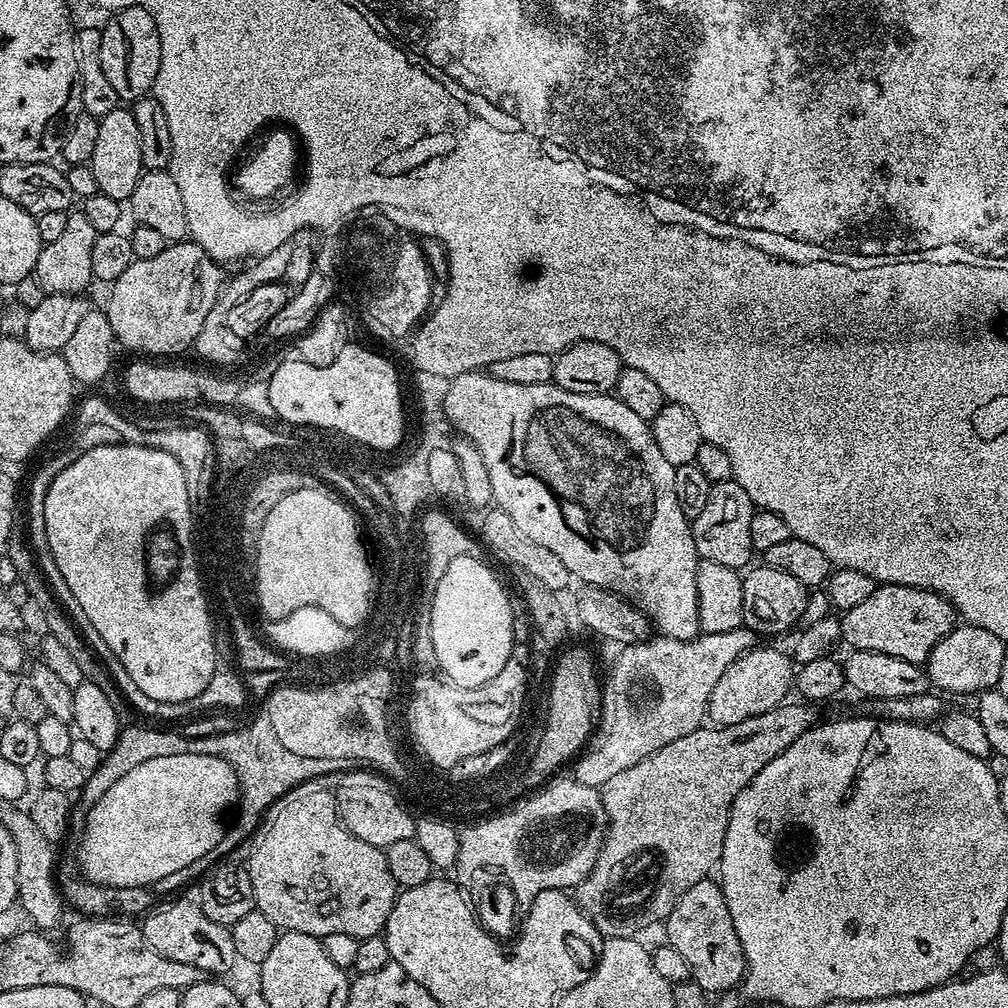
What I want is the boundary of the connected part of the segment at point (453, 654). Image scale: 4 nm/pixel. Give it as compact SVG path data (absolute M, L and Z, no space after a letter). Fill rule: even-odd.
M467 555L455 558L442 575L431 600L432 655L435 663L440 663L439 671L459 688L490 682L514 656L514 607L499 578L483 562L481 557Z

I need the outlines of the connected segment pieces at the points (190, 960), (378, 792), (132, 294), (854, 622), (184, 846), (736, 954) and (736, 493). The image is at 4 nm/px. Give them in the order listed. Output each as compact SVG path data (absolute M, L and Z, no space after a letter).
M176 900L165 908L149 911L143 917L142 931L146 942L162 958L174 958L174 962L187 962L189 966L198 966L206 974L220 974L232 963L237 963L238 957L234 950L234 938L225 925L210 922L206 914L202 914L199 903L188 900Z
M344 771L344 784L340 784L340 801L336 803L336 813L345 830L354 834L354 838L362 838L362 842L370 842L370 846L375 848L389 848L394 846L394 842L410 840L416 835L417 817L408 813L399 795L401 793L393 782L379 772Z
M172 242L157 254L155 258L135 259L122 274L122 278L113 280L110 285L112 293L108 296L106 311L108 321L114 330L117 341L136 352L149 352L152 358L176 356L193 347L203 328L203 322L211 308L220 298L226 284L226 275L219 263L208 257L202 246L191 242Z
M880 584L858 606L840 616L840 638L849 649L877 652L923 665L928 656L957 627L955 608L936 592L901 584Z
M170 754L166 758L150 758L150 762L142 762L142 766L134 766L134 770L129 770L123 778L118 778L118 782L114 782L114 786L110 786L110 790L106 790L106 794L102 794L102 798L98 798L95 806L87 809L85 816L88 817L84 820L84 833L80 836L80 868L84 871L84 874L82 873L83 879L90 883L112 888L141 890L140 888L153 886L159 879L185 869L186 866L190 865L190 862L197 861L198 858L202 858L204 854L218 846L219 840L223 838L226 829L225 821L220 821L220 815L231 804L232 808L237 800L238 781L236 771L226 761L217 756L211 756L210 754Z
M709 878L690 886L690 890L678 898L678 906L670 910L666 927L667 943L686 958L691 979L696 980L704 992L723 994L733 991L743 981L746 969L742 942L738 942L738 934L734 934L734 922L730 922L726 898L715 879Z
M736 480L712 485L710 499L706 502L702 514L690 521L697 557L737 570L747 569L753 563L752 556L754 557L754 549L750 542L750 518L753 511L750 494L746 494L746 490L742 490L742 486L738 486Z

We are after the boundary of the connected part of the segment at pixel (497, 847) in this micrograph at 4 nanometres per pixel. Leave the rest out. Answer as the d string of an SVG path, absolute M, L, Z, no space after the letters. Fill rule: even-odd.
M561 775L559 778L553 778L547 784L537 787L536 791L523 797L519 802L513 803L509 812L507 810L497 811L495 814L489 815L487 818L480 818L477 824L472 824L468 829L460 832L460 845L458 846L458 858L456 859L455 875L472 876L475 872L480 872L483 868L489 868L492 872L501 872L503 879L511 885L516 894L517 901L531 902L536 899L538 894L542 894L542 890L561 890L575 889L577 884L583 882L590 874L590 870L594 870L594 862L600 853L600 847L604 845L604 837L608 831L608 812L604 808L604 803L600 800L599 791L590 786L586 786L582 782L578 782L571 775Z

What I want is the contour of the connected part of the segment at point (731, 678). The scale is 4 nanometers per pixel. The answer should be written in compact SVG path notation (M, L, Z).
M763 646L751 648L728 667L726 674L718 678L714 690L710 690L707 719L721 728L746 722L746 718L766 714L766 710L774 710L785 703L789 699L788 691L791 693L793 688L794 661L787 651L779 652L776 648Z

